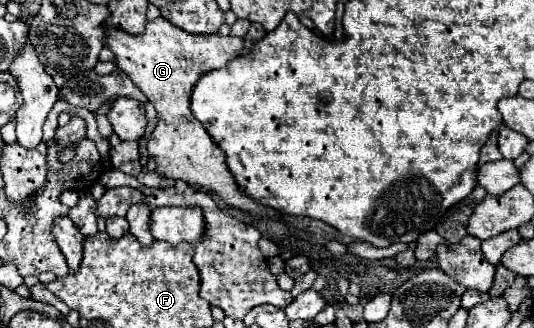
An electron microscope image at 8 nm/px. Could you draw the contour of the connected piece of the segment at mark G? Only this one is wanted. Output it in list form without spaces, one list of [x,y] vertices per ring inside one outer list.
[[[164,18],[148,22],[146,32],[140,36],[130,36],[126,32],[110,28],[106,40],[110,50],[116,54],[116,66],[132,78],[132,82],[146,94],[146,98],[158,112],[158,126],[148,142],[148,154],[158,162],[158,170],[168,178],[184,180],[190,186],[200,186],[202,190],[216,194],[232,208],[260,214],[270,220],[280,220],[278,212],[270,210],[262,202],[256,202],[236,186],[236,180],[230,176],[230,170],[226,166],[224,152],[216,146],[204,126],[196,122],[190,110],[190,94],[196,82],[206,72],[224,68],[234,58],[238,58],[240,50],[244,48],[244,40],[220,34],[194,36],[172,26]]]

